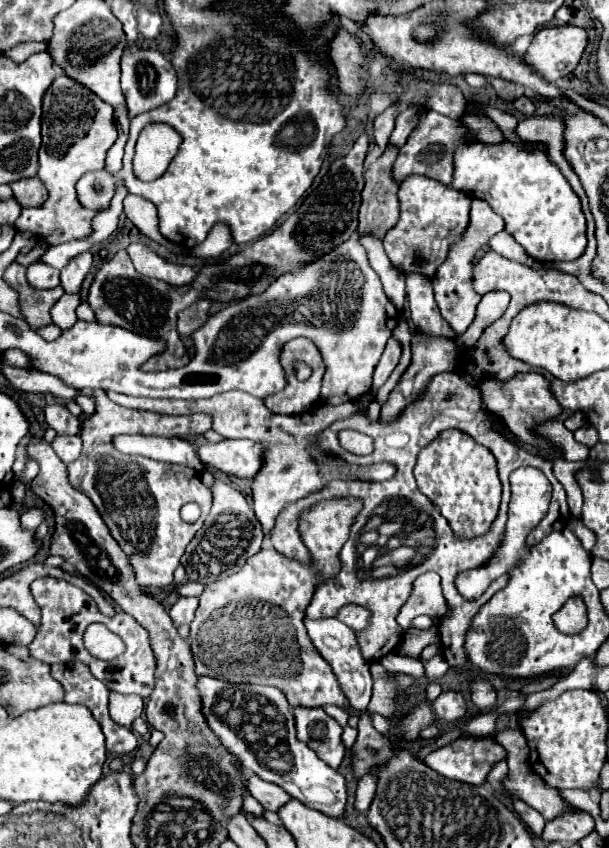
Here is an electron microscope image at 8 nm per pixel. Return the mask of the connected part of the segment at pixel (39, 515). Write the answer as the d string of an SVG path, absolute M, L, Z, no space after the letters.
M28 508L28 510L24 510L20 514L20 520L22 520L24 528L36 530L42 524L42 520L44 520L44 510L40 510L40 508Z

